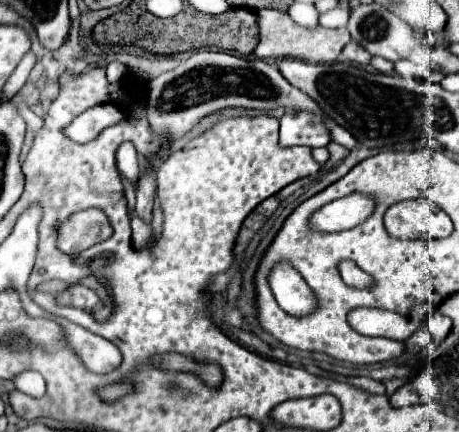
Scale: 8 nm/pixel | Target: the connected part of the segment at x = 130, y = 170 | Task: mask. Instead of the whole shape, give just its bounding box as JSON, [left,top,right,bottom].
[116,141,141,185]

